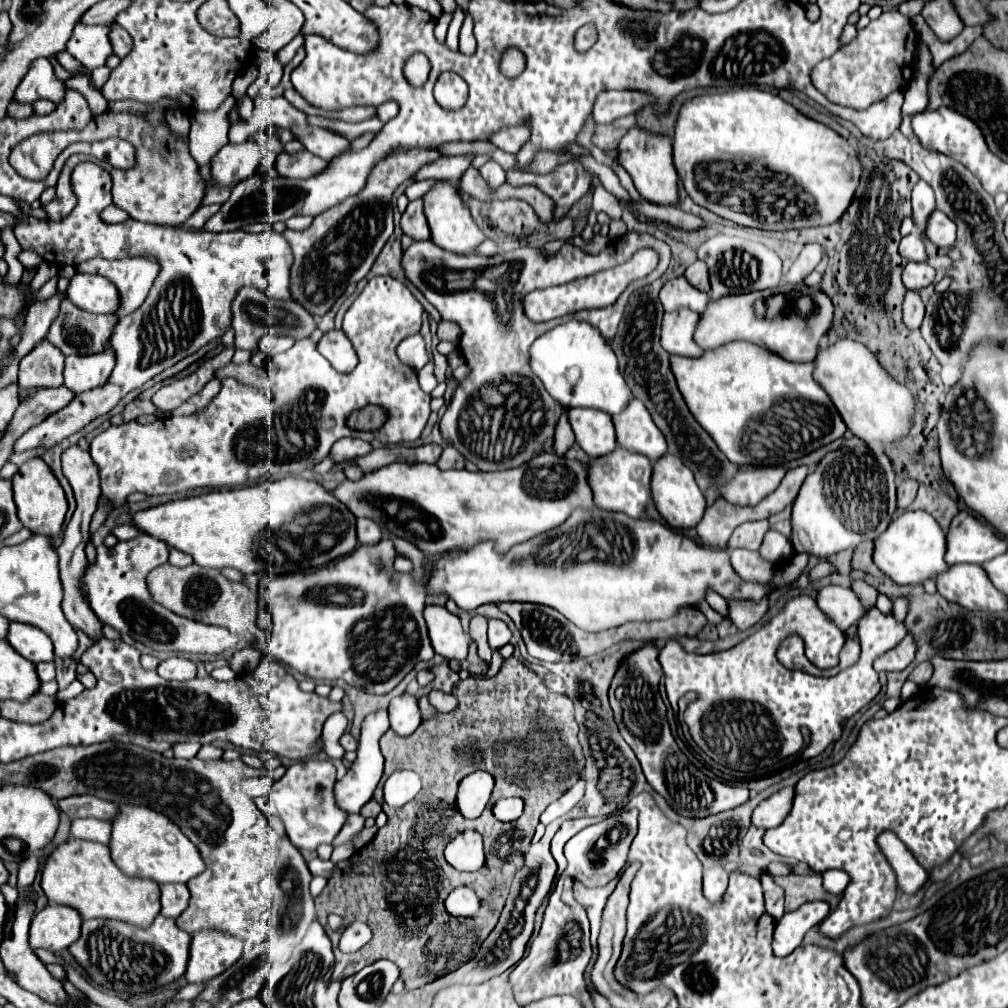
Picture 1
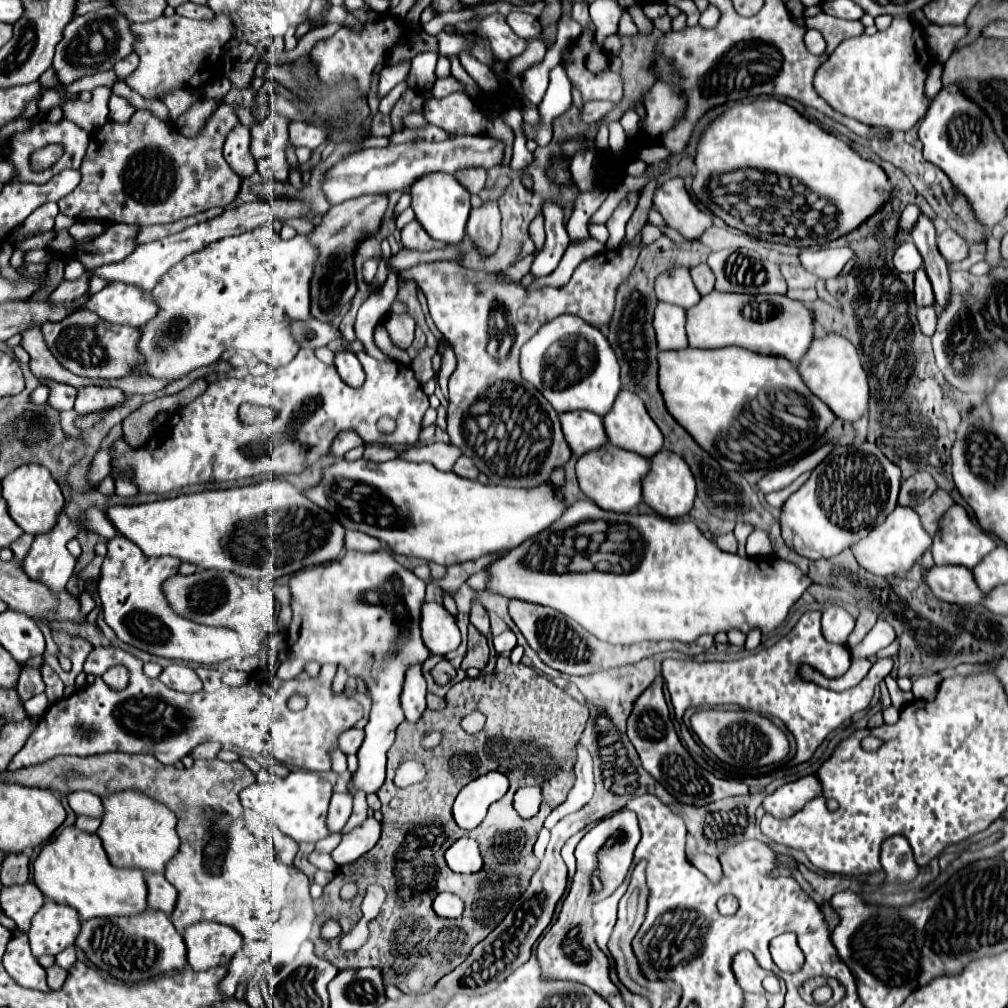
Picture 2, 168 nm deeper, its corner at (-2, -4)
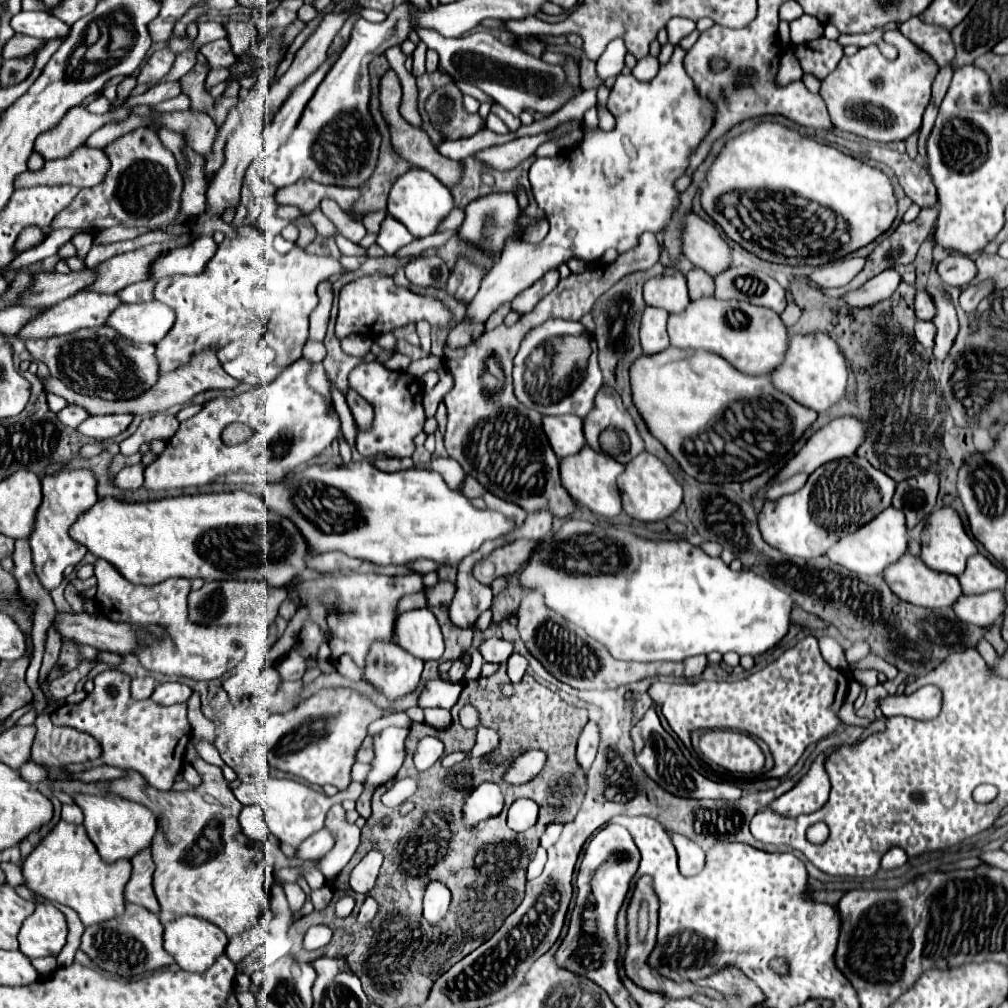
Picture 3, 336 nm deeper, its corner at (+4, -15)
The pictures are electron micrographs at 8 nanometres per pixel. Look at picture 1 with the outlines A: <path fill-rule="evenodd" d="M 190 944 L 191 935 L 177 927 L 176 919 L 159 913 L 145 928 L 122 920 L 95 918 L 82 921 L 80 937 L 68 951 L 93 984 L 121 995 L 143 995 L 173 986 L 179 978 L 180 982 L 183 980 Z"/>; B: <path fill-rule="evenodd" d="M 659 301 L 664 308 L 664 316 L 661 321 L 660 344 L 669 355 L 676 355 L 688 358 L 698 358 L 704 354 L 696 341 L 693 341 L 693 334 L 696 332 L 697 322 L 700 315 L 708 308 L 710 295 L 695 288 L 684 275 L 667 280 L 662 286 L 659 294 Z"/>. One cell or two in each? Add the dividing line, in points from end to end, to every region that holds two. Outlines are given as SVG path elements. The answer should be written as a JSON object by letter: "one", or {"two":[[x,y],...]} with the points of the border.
{"A":"one","B":{"two":[[664,311],[675,310],[685,306],[692,308],[700,314]]}}

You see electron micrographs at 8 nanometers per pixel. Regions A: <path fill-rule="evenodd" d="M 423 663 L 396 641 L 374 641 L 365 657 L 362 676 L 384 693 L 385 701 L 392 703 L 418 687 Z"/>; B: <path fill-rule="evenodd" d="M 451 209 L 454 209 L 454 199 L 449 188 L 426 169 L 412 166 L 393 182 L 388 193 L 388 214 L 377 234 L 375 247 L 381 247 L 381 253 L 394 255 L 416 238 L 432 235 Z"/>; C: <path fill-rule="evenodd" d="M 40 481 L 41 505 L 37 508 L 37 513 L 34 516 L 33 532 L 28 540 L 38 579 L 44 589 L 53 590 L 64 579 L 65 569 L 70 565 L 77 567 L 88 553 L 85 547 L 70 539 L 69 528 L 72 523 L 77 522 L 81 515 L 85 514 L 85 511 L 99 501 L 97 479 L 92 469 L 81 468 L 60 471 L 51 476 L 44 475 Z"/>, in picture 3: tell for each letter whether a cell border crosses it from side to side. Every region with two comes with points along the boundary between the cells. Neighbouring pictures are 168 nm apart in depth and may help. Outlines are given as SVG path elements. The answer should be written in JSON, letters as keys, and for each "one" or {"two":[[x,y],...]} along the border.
{"A":"one","B":{"two":[[387,214],[394,216],[416,237]]},"C":"one"}

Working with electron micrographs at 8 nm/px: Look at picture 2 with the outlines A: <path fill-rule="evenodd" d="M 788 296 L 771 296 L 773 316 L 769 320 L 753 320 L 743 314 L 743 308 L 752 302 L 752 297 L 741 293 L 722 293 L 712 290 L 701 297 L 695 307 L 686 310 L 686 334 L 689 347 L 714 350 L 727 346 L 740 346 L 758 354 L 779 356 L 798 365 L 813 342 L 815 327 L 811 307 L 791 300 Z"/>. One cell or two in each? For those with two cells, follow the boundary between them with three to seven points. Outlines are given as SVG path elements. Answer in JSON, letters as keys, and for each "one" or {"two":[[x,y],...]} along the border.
{"A":"one"}

